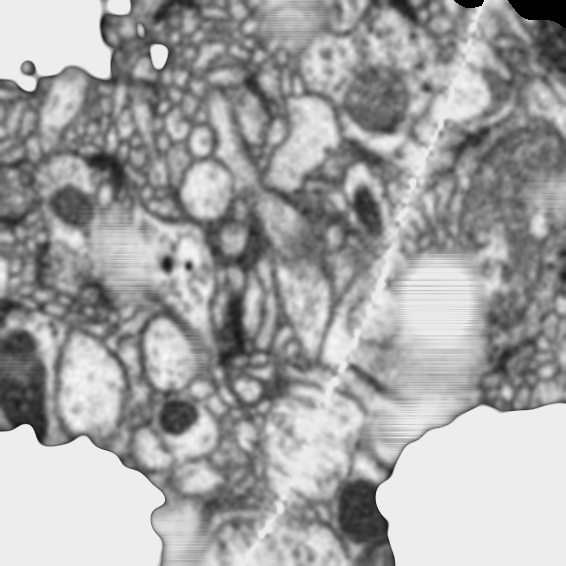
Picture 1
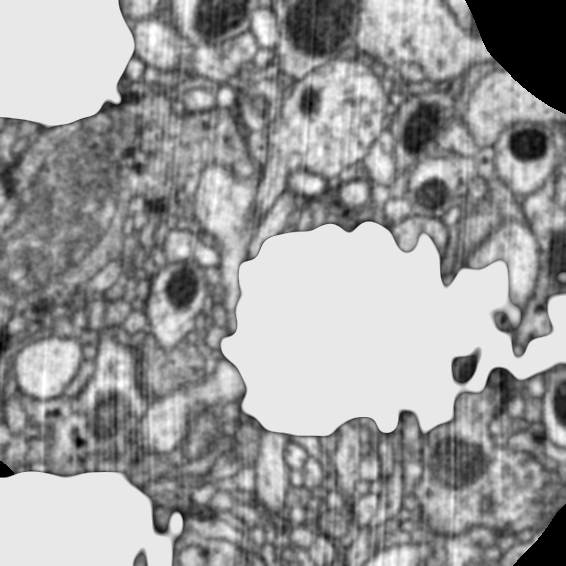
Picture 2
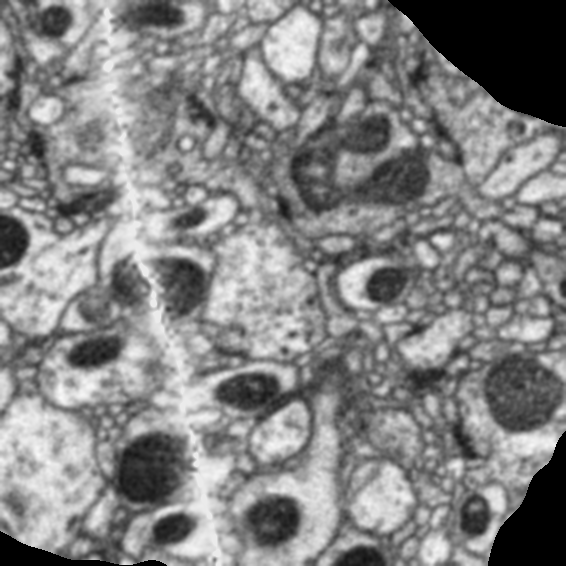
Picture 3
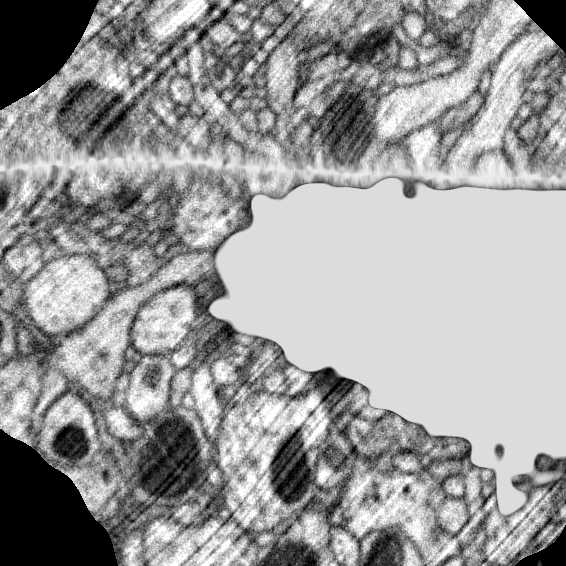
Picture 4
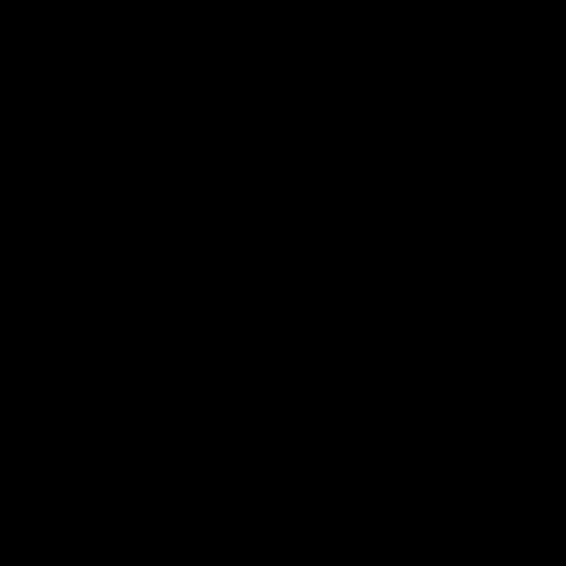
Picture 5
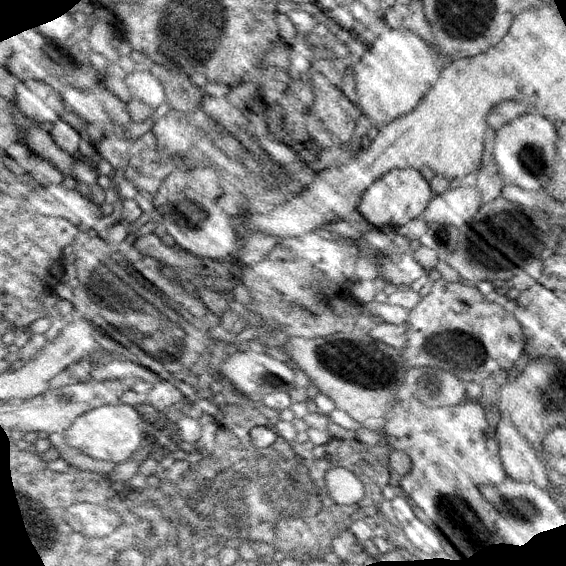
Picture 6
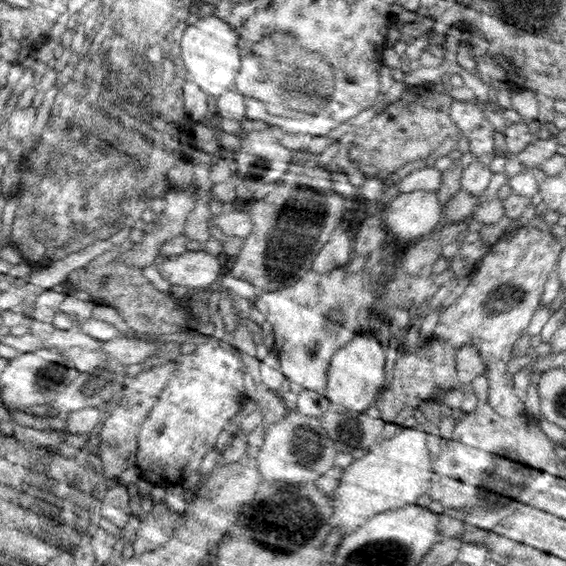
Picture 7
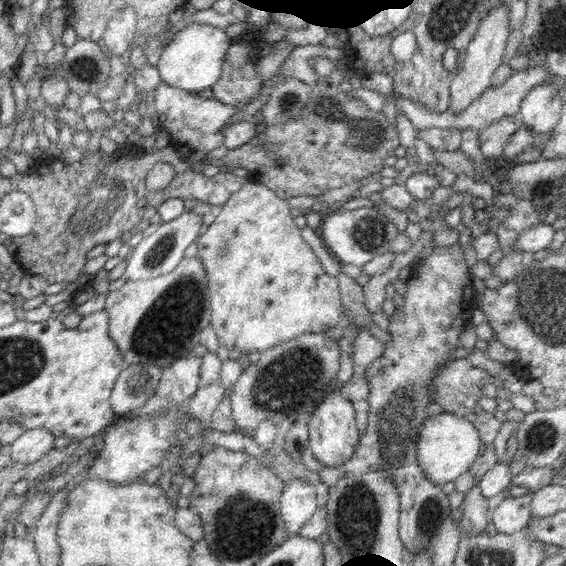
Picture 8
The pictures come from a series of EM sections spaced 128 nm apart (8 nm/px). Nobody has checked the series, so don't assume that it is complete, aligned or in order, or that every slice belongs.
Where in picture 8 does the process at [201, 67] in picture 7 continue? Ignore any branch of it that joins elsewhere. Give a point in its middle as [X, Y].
[192, 62]

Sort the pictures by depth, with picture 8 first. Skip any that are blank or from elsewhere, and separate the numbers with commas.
8, 3, 6, 4, 2, 1, 7

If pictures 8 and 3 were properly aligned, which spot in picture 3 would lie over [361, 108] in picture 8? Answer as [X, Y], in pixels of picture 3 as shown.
[406, 146]

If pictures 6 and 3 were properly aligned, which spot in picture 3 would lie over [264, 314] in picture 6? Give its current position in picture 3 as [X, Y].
[274, 265]

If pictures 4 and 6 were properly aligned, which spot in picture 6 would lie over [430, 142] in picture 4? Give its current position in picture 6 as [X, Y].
[94, 364]

